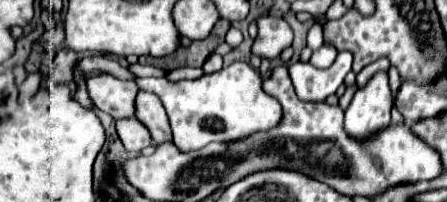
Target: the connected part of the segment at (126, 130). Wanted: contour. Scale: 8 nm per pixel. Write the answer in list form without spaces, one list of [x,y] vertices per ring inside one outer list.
[[[136,118],[118,120],[116,130],[118,130],[118,136],[120,136],[124,148],[134,154],[140,154],[152,142],[148,128],[144,128],[144,124],[140,124],[140,120],[136,120]]]

